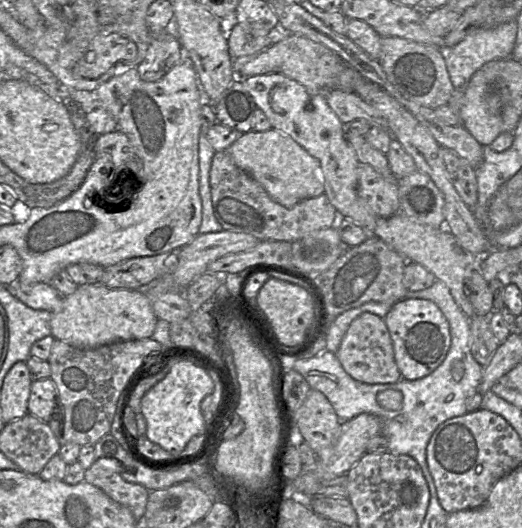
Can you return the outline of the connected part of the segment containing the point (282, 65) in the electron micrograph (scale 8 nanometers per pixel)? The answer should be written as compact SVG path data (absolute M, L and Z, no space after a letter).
M282 34L259 53L248 58L234 59L237 78L278 73L295 80L312 93L324 94L333 89L334 76L338 75L343 64L340 57L325 45L295 34Z

